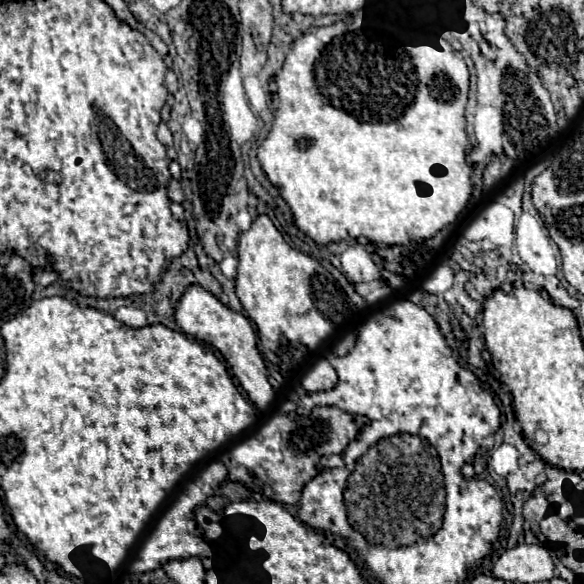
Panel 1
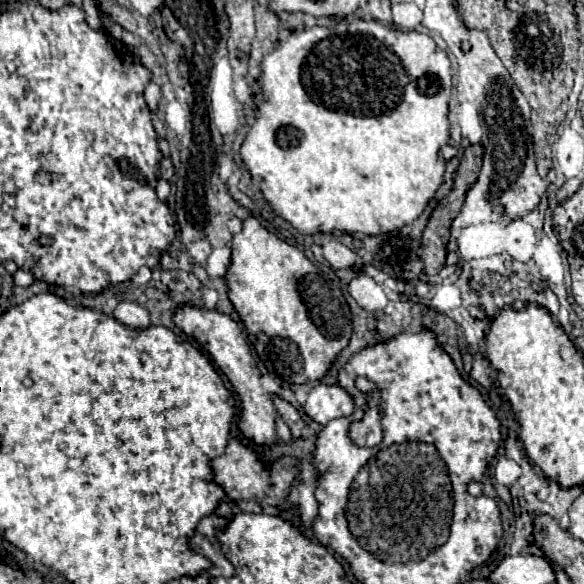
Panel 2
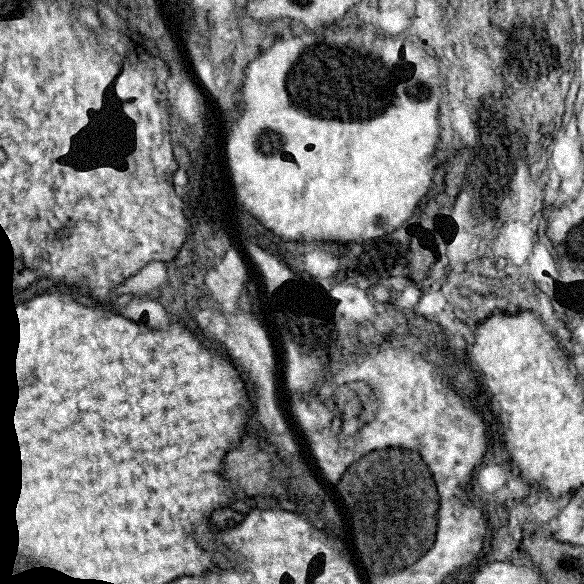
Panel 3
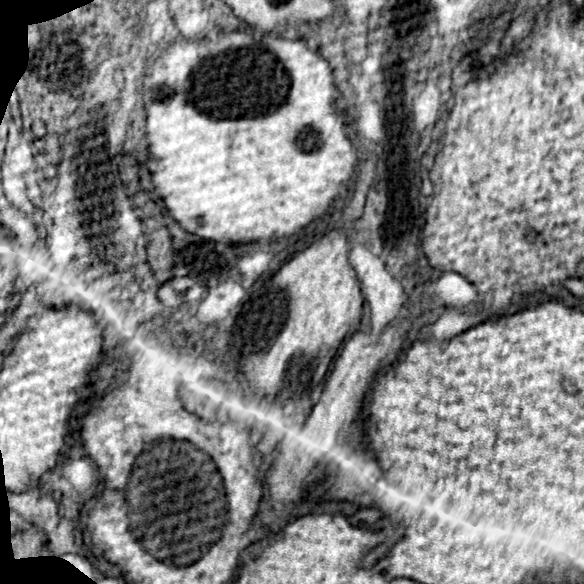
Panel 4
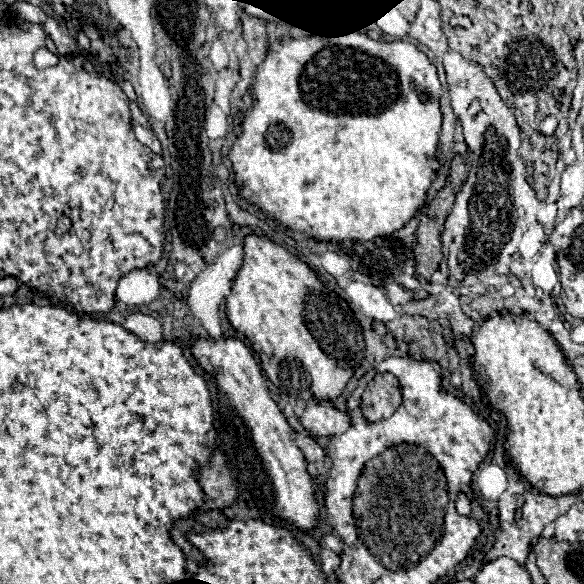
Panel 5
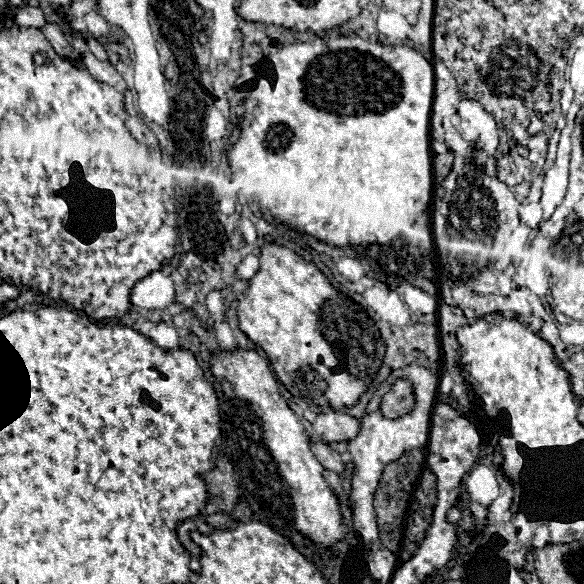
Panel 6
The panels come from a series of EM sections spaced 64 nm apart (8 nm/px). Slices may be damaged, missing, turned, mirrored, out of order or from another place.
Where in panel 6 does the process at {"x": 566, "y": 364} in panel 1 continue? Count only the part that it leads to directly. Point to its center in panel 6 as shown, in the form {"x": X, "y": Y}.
{"x": 520, "y": 385}

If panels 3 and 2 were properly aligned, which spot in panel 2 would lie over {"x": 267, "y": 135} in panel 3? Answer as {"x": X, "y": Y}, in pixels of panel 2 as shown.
{"x": 282, "y": 129}

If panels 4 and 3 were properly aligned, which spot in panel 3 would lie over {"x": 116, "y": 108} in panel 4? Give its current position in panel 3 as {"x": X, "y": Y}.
{"x": 466, "y": 108}

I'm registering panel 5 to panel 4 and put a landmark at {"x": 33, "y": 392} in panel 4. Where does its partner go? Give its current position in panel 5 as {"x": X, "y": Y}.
{"x": 544, "y": 395}

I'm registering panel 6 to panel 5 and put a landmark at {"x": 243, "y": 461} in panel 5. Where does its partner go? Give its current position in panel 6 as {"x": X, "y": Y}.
{"x": 253, "y": 463}

